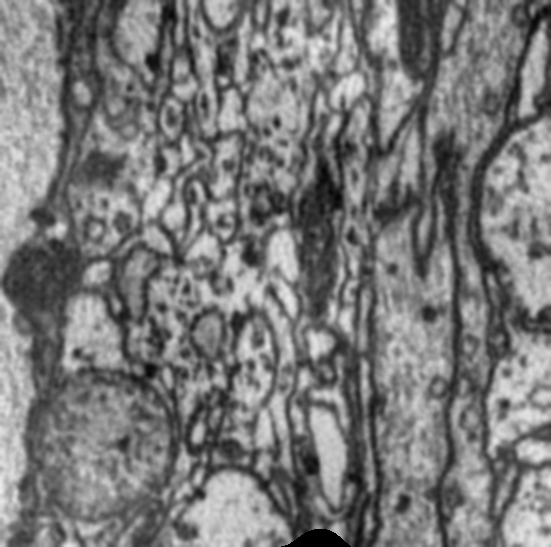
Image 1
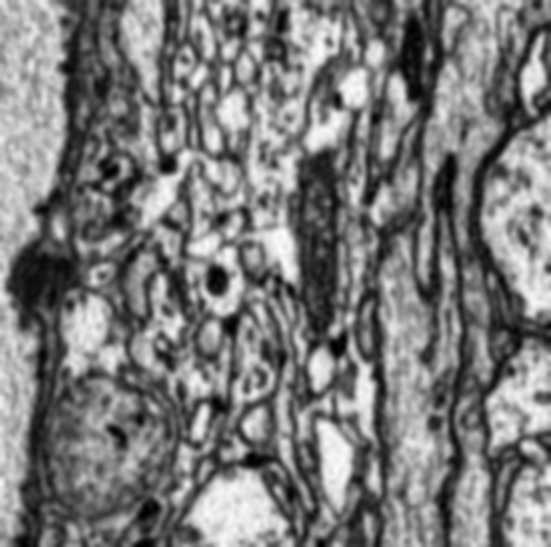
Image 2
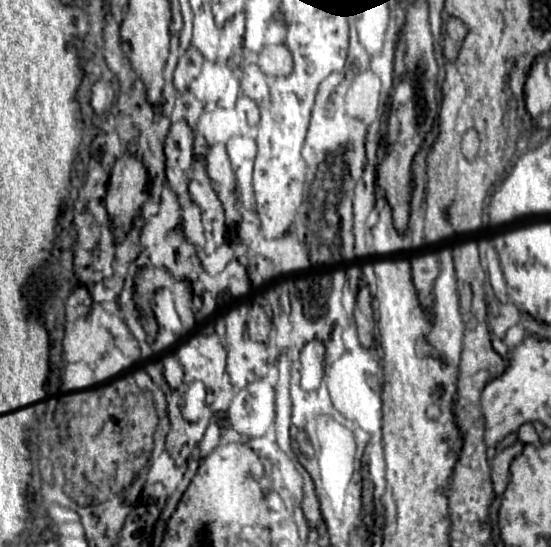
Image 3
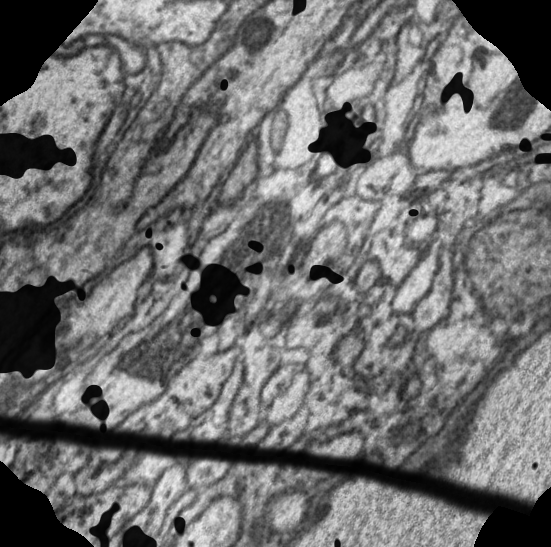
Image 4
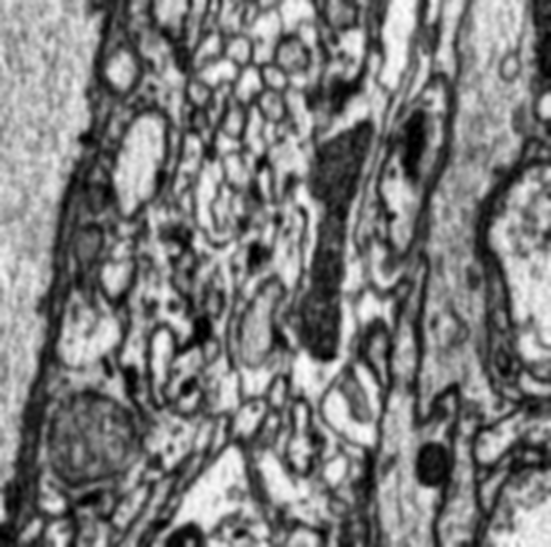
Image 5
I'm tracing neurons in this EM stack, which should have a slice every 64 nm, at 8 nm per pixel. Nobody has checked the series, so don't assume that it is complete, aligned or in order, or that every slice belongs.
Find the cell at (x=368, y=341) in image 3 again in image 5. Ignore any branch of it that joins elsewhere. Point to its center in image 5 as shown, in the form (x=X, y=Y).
(x=379, y=345)

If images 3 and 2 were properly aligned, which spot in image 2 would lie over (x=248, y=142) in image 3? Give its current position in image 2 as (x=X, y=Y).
(x=244, y=130)

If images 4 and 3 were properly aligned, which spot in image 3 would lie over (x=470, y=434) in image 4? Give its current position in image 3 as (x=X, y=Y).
(x=41, y=314)

